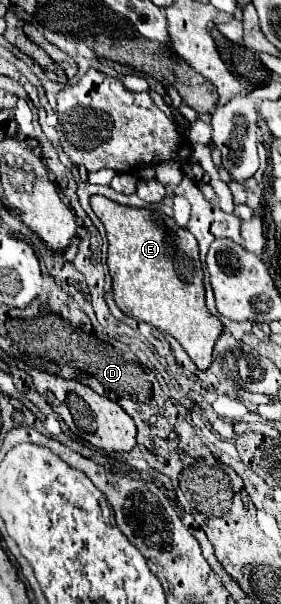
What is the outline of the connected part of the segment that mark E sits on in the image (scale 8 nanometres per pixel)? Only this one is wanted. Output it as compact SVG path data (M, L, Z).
M103 195L91 197L91 209L107 229L107 265L113 277L113 299L117 307L125 315L173 335L191 361L199 369L207 369L223 323L205 307L203 271L195 237L163 211L121 205Z

